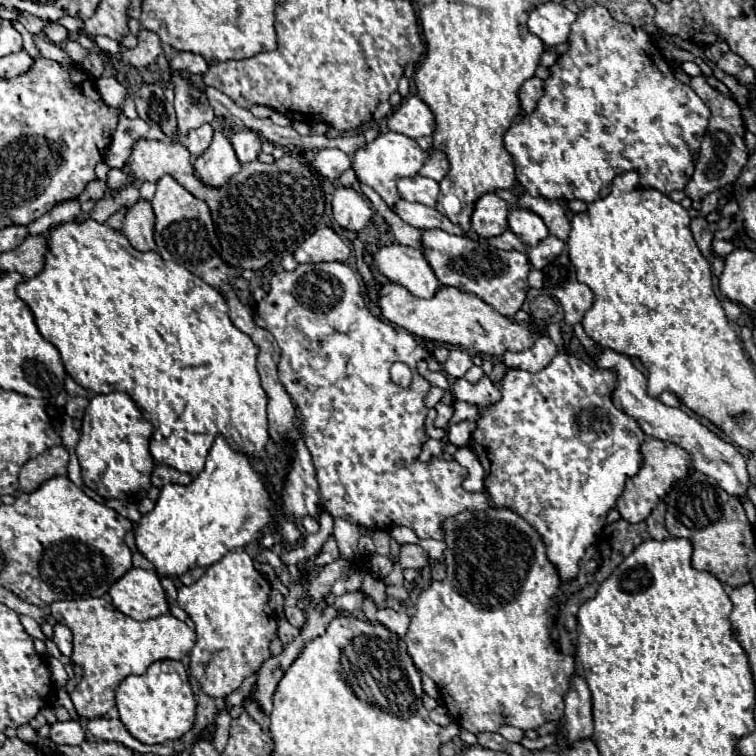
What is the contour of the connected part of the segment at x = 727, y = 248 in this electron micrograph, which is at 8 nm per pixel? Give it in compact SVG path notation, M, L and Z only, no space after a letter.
M715 240L713 242L713 250L715 250L717 256L721 256L723 260L727 260L727 256L735 250L735 245L733 241Z

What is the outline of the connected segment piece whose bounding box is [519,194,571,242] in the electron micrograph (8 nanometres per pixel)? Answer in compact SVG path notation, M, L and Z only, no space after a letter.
M523 194L519 198L519 206L527 206L529 210L535 210L535 214L539 214L547 228L549 228L549 234L567 242L567 236L569 236L569 218L563 210L563 206L557 202L557 200L547 200L547 198L531 198L529 194Z

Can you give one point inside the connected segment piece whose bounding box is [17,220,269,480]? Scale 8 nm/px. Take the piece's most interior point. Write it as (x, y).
(125, 320)

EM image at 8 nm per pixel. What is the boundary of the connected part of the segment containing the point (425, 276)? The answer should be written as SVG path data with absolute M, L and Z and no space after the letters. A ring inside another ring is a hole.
M389 244L375 252L373 266L391 282L407 288L417 298L431 298L439 290L439 282L423 258L421 250L401 244Z

